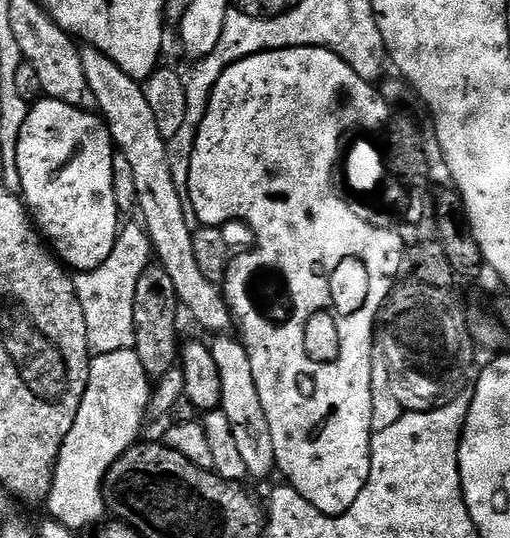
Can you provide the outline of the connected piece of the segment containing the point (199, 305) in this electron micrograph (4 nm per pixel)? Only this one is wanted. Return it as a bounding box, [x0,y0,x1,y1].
[80,46,234,333]

